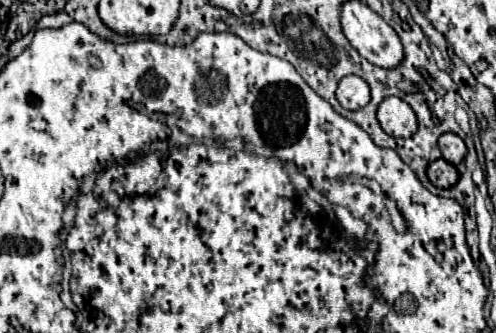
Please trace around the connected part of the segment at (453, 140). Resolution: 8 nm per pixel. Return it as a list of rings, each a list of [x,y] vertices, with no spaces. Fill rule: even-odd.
[[[444,133],[444,135],[440,135],[438,147],[442,151],[442,157],[448,163],[452,163],[452,165],[462,163],[464,157],[466,157],[466,145],[464,145],[464,141],[456,133]]]

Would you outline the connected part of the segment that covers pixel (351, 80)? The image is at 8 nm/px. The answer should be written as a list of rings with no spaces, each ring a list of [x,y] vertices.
[[[346,75],[336,91],[336,97],[344,109],[360,109],[370,103],[370,87],[358,75]]]

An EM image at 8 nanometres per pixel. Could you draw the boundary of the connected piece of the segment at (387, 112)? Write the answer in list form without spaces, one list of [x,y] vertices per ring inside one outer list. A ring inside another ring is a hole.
[[[386,97],[380,103],[378,121],[380,121],[380,127],[392,137],[408,139],[418,129],[416,113],[412,111],[412,107],[406,101],[402,101],[398,97]]]

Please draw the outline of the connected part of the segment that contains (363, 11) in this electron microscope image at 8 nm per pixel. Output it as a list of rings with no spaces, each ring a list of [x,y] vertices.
[[[346,1],[342,5],[342,29],[344,29],[344,35],[350,41],[350,45],[372,65],[378,65],[384,69],[394,69],[404,61],[404,47],[400,43],[398,33],[378,13],[370,11],[370,7],[366,7],[364,3]]]

